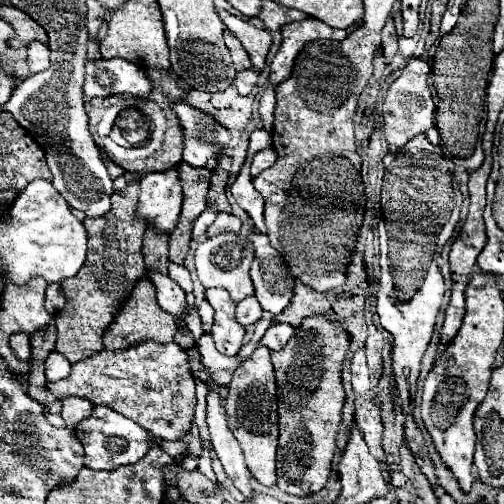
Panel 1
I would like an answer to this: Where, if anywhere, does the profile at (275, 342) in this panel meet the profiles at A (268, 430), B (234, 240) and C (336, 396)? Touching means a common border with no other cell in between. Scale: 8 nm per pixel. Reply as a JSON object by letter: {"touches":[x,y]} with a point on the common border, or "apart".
{"A":{"touches":[265,346]},"B":"apart","C":{"touches":[287,341]}}

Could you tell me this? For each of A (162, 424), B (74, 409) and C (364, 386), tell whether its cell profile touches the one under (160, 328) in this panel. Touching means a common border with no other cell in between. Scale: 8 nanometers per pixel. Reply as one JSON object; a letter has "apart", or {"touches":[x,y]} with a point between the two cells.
{"A":{"touches":[137,344]},"B":"apart","C":"apart"}

